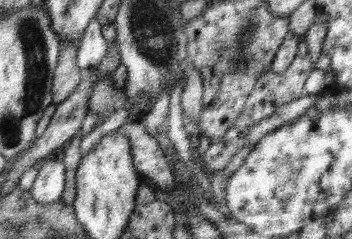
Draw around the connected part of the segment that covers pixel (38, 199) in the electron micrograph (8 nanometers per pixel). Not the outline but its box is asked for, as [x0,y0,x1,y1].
[29,158,64,205]

